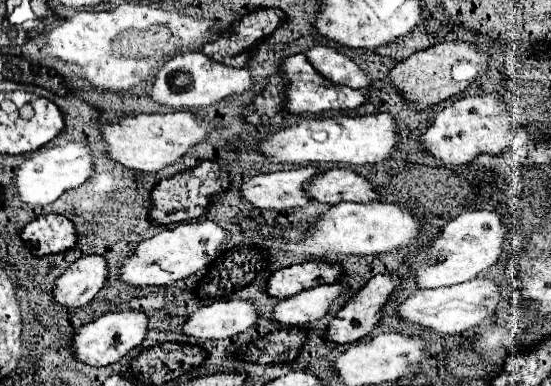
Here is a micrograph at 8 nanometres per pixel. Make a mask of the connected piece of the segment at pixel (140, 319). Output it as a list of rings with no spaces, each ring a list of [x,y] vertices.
[[[122,310],[122,312],[108,312],[100,316],[98,320],[84,324],[76,334],[74,334],[74,344],[72,352],[78,360],[90,364],[90,366],[108,366],[118,360],[122,360],[132,348],[140,346],[146,340],[146,334],[150,332],[148,326],[150,318],[142,310]]]

